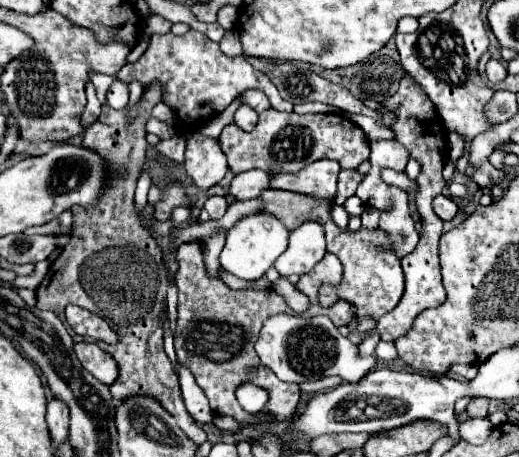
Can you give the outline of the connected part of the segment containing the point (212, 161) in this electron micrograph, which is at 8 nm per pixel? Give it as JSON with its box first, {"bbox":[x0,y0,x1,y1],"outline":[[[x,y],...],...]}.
{"bbox":[184,132,228,191],"outline":[[[196,132],[186,143],[184,169],[192,183],[202,191],[218,185],[228,171],[226,155],[220,151],[218,140]]]}

